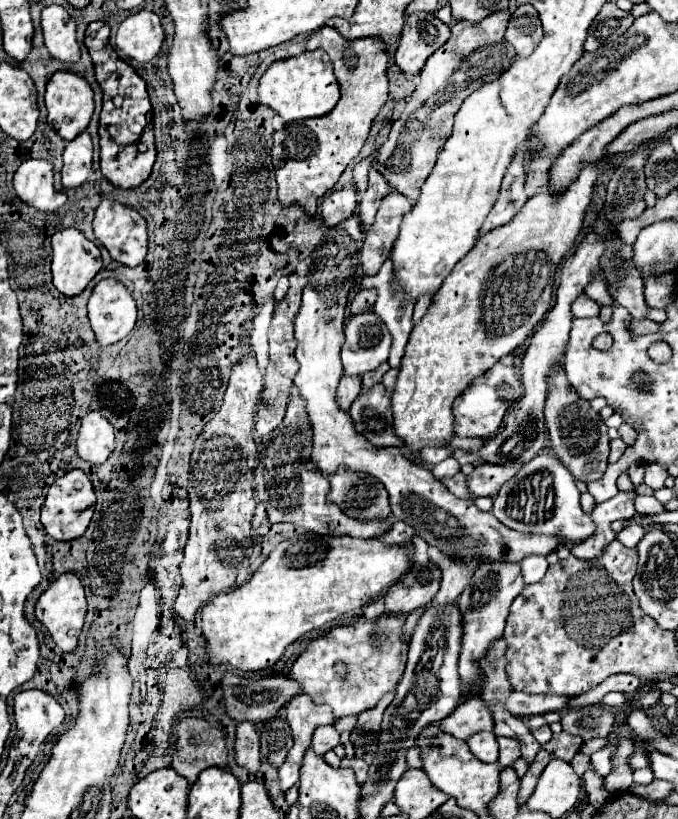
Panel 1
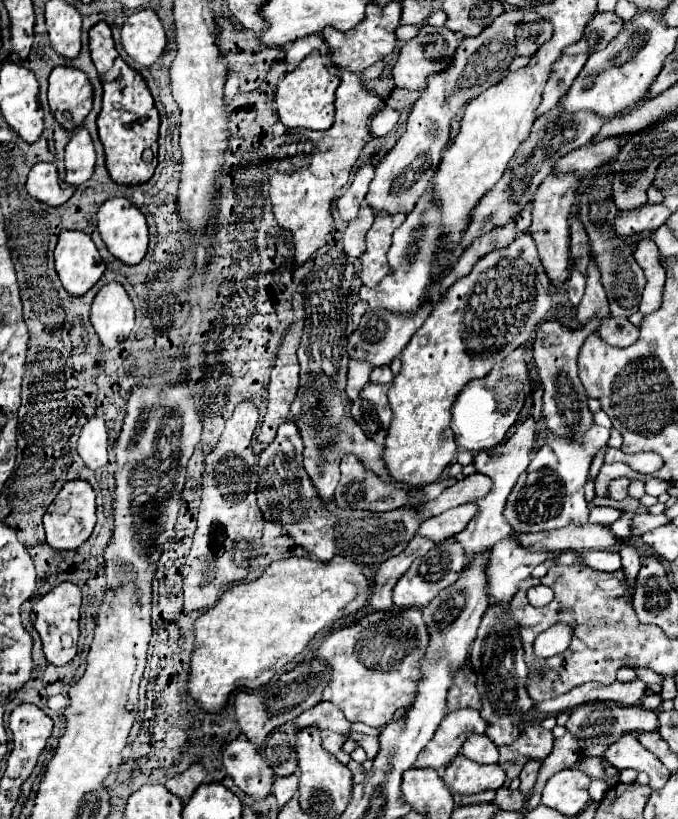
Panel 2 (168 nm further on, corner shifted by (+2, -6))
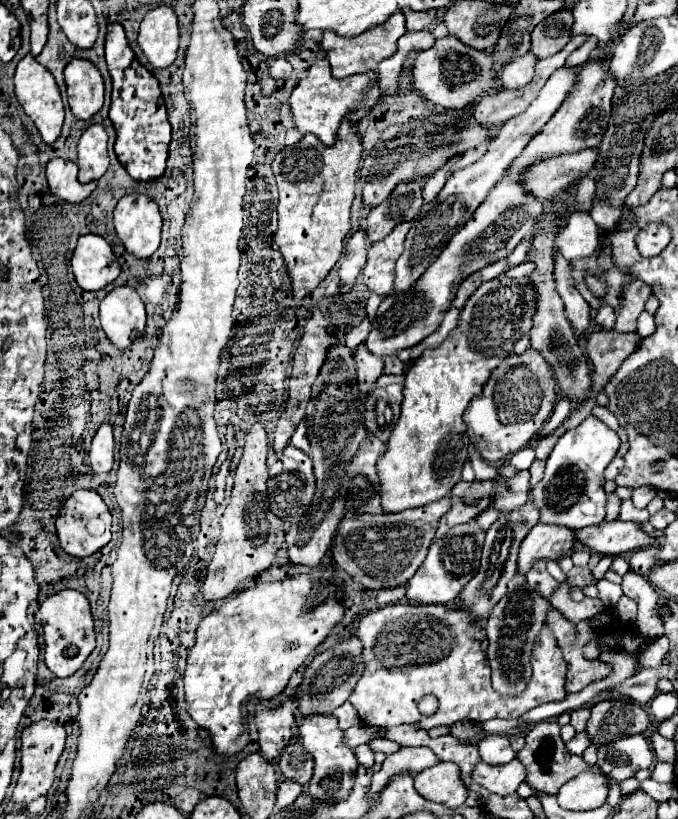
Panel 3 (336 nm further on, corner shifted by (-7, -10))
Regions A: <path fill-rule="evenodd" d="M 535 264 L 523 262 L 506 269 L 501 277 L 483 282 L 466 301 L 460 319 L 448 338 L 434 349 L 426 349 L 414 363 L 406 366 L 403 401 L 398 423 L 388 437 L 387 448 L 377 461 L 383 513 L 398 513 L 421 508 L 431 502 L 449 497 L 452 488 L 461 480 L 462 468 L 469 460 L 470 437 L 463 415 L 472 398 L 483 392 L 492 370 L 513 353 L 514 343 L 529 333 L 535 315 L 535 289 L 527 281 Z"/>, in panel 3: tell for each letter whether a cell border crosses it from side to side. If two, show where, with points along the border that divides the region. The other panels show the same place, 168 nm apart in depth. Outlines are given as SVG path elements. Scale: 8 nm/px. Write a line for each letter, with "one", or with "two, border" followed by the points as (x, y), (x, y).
A: one

